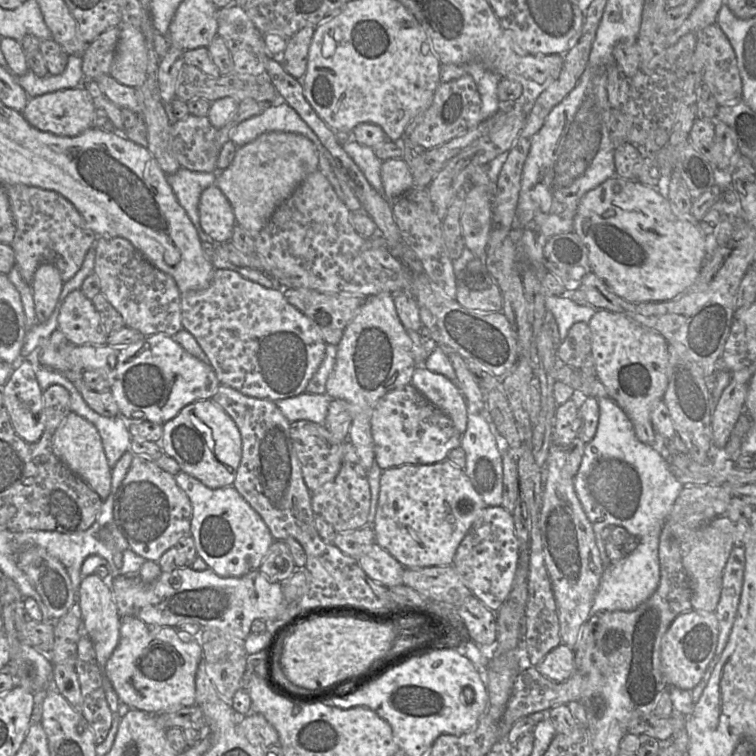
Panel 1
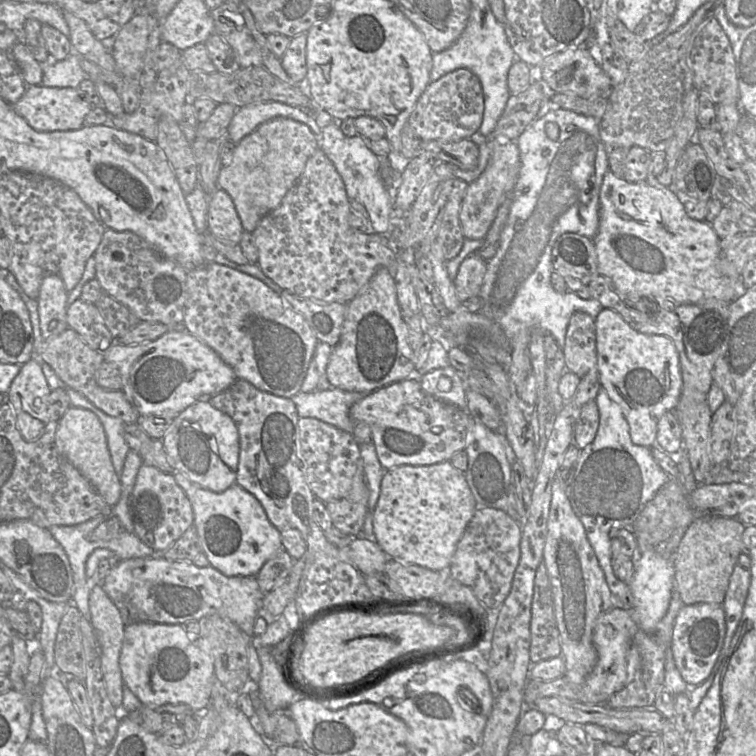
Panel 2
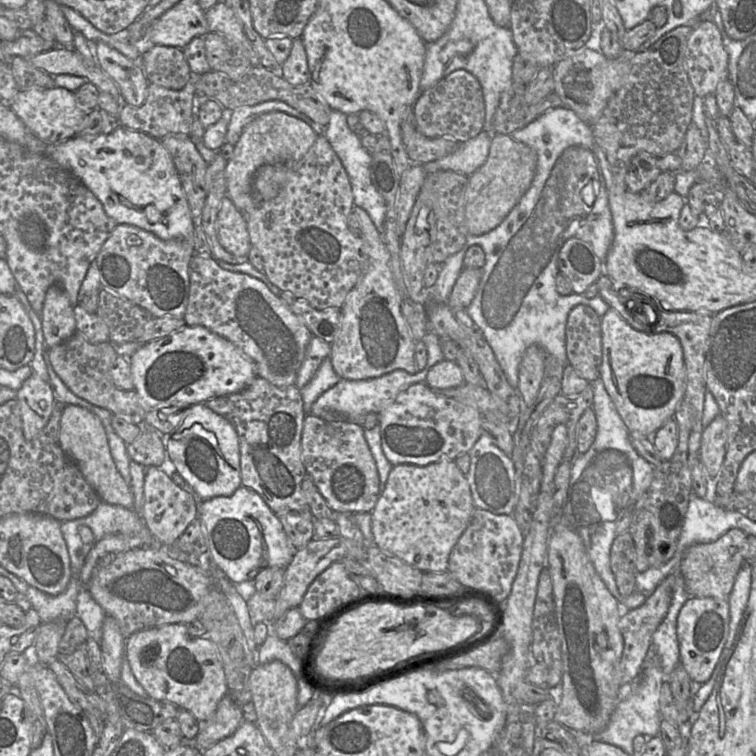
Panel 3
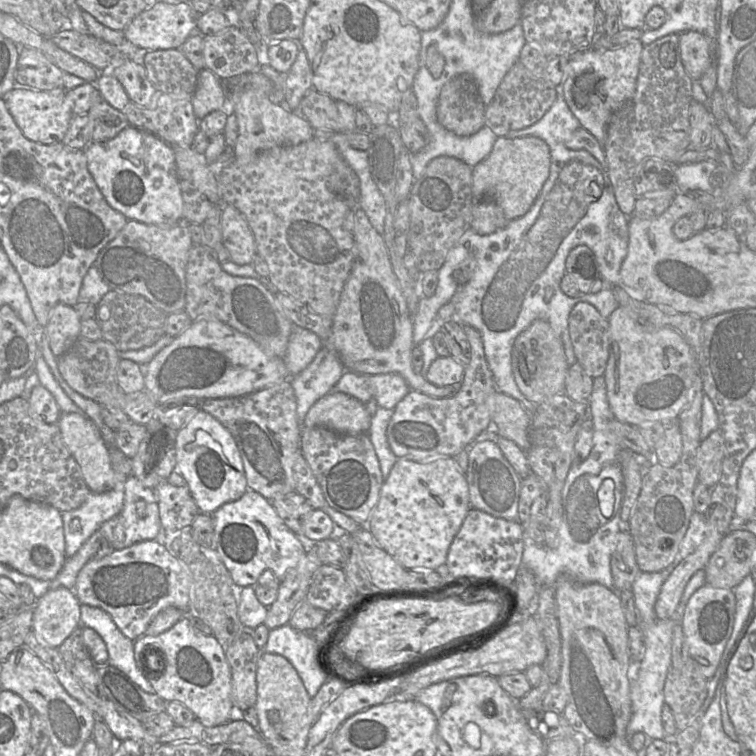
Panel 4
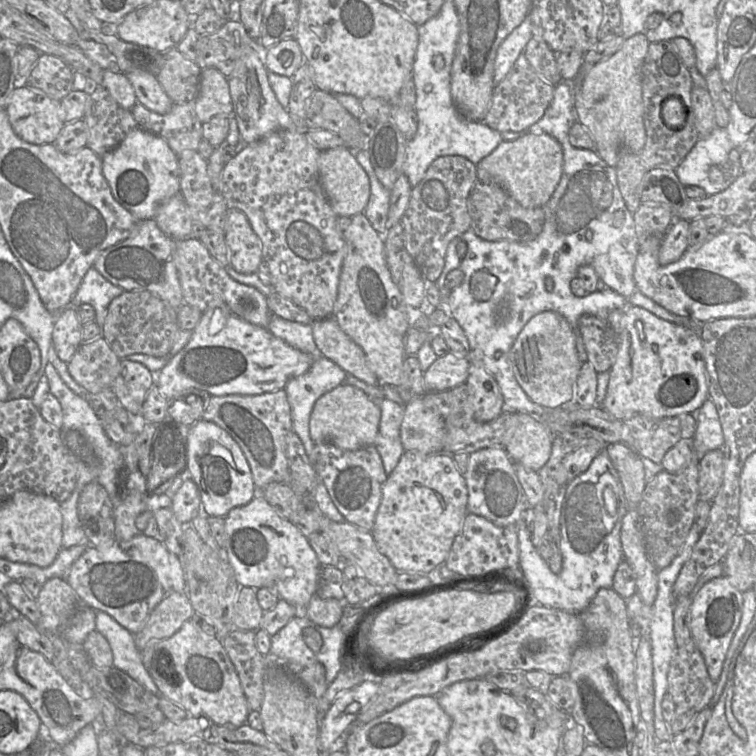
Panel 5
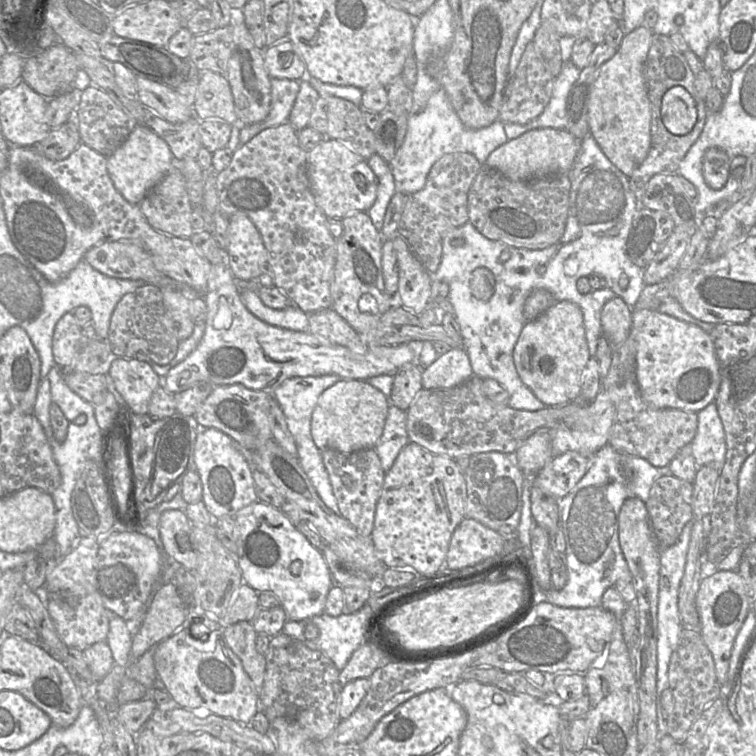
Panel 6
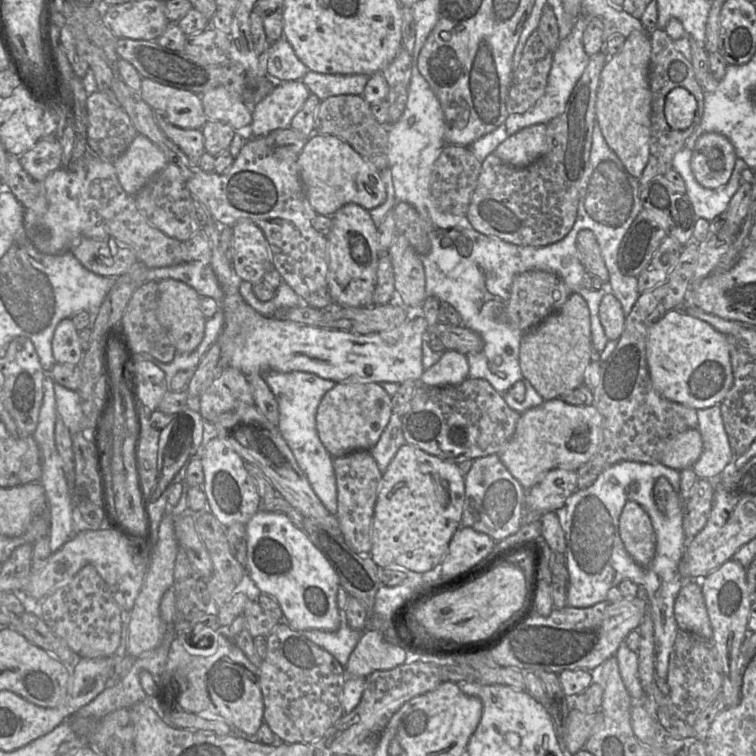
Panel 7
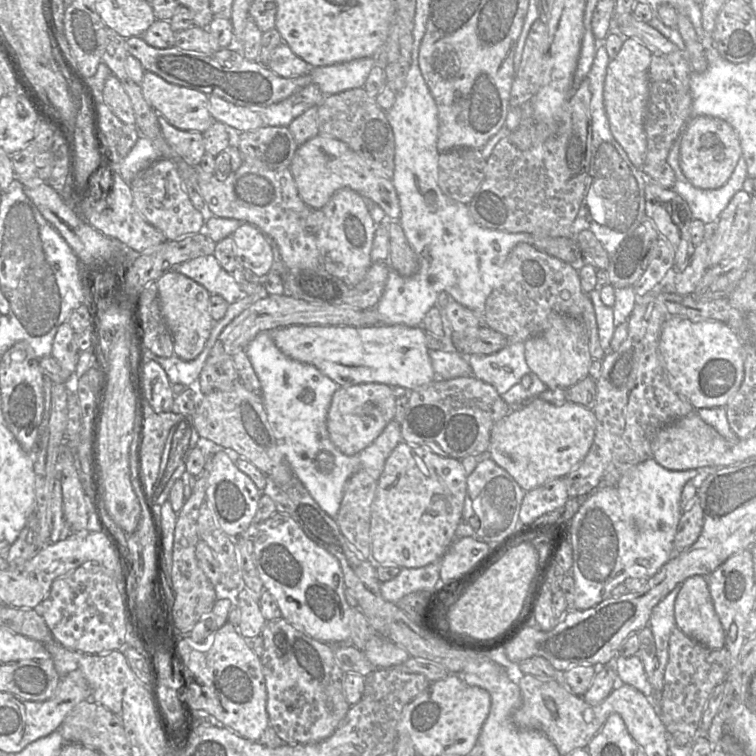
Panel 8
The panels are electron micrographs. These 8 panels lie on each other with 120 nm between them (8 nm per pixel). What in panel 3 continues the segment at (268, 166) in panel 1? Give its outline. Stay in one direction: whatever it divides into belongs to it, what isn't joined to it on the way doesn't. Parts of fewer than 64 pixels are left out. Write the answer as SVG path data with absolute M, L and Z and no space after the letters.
M280 111L256 116L243 129L234 145L232 158L226 163L227 196L241 213L254 208L252 179L256 170L265 164L296 163L301 160L317 138L314 130L303 120Z

